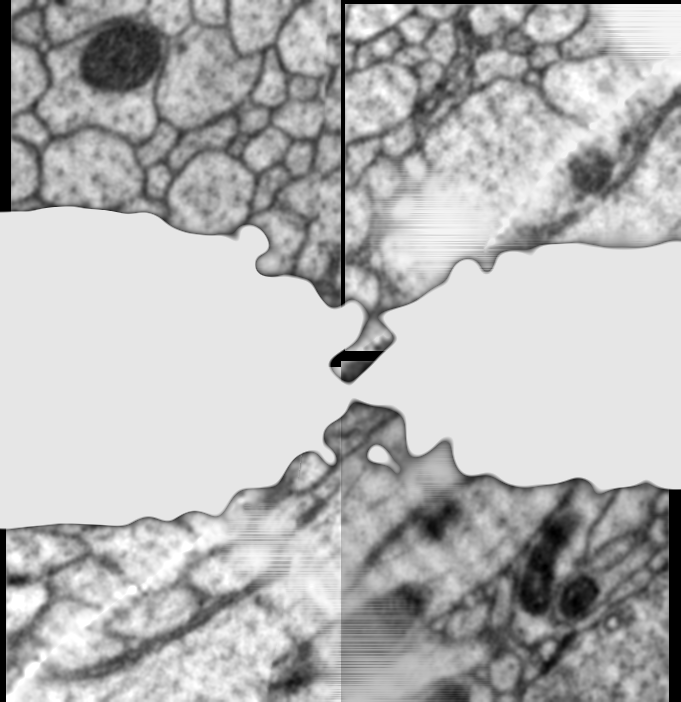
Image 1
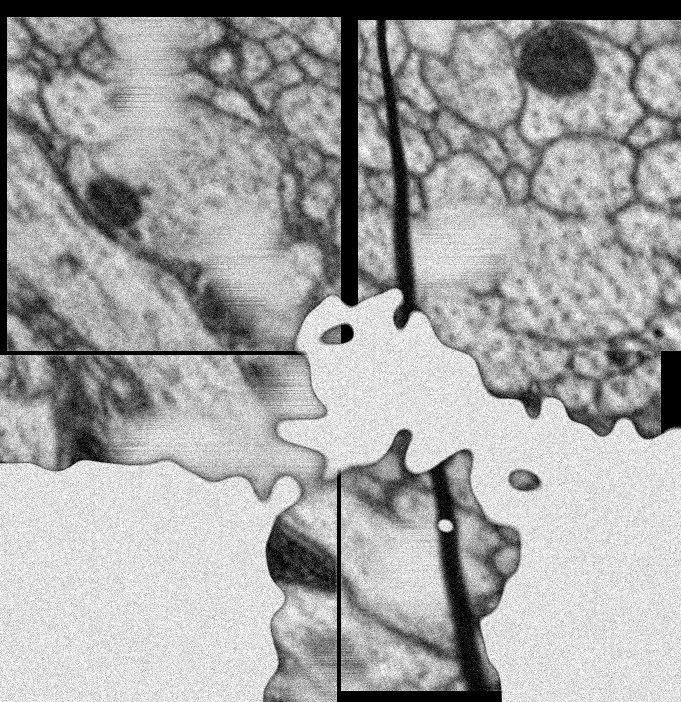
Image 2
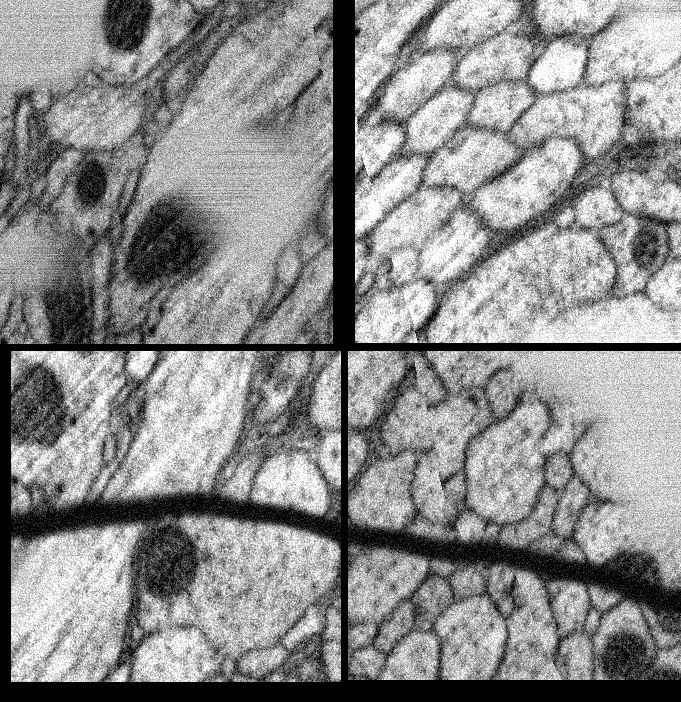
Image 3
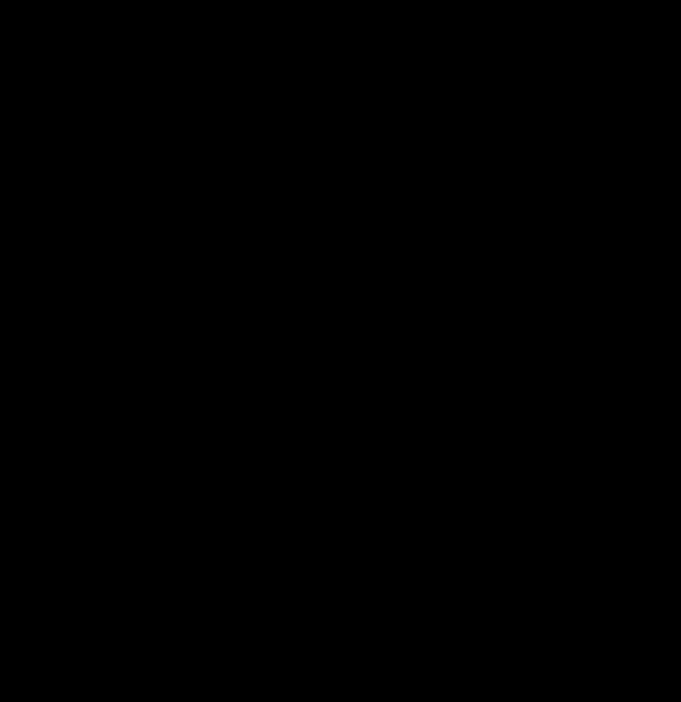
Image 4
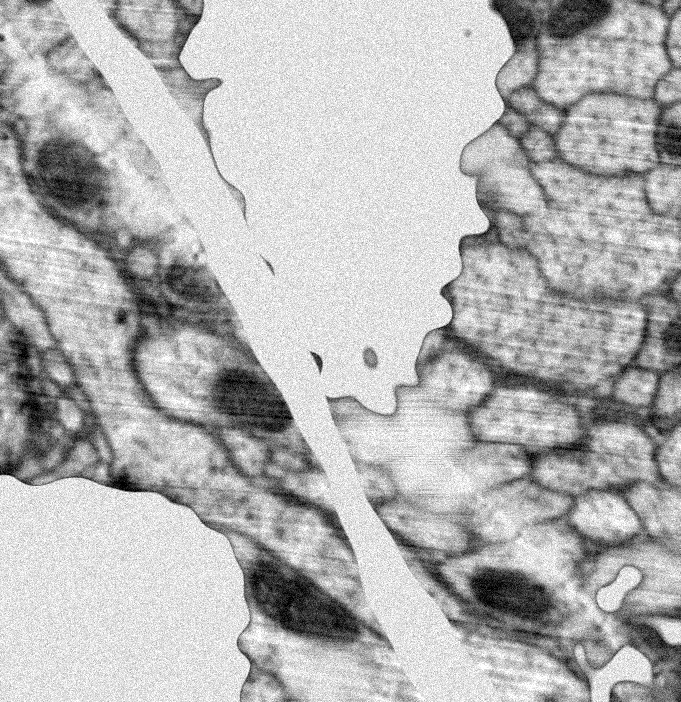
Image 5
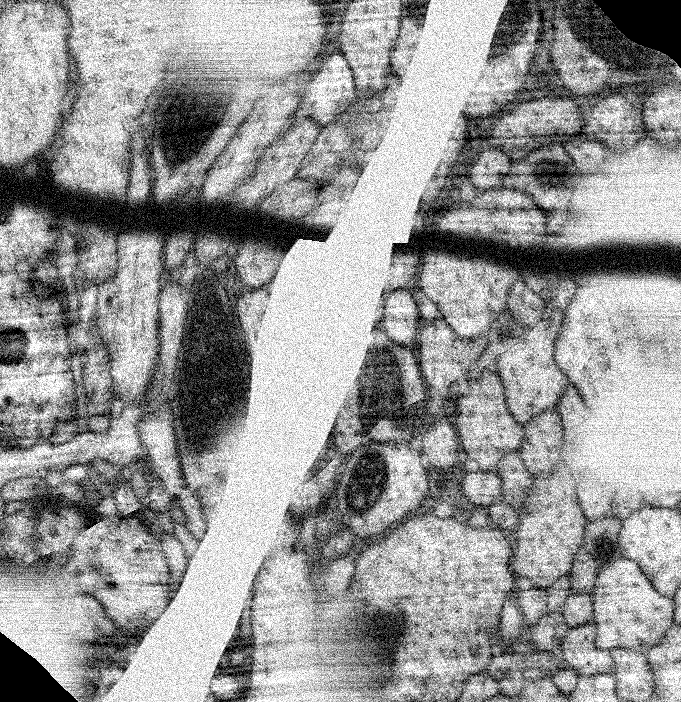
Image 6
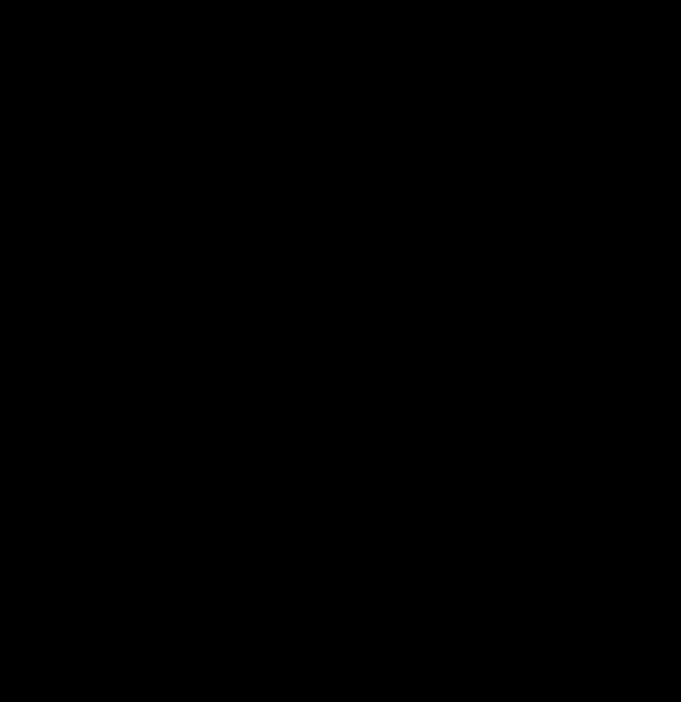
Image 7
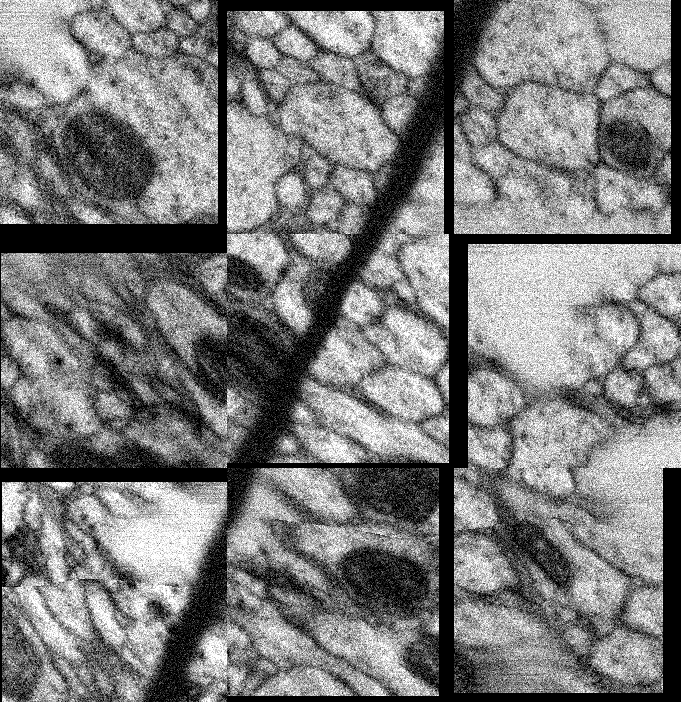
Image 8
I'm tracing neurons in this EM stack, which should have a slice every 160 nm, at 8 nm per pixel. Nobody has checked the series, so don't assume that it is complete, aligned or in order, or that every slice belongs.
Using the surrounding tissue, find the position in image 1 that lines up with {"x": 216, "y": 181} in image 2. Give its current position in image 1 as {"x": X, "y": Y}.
{"x": 489, "y": 160}

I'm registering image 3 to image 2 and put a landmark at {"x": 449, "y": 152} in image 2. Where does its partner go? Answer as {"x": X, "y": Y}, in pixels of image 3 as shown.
{"x": 503, "y": 522}

